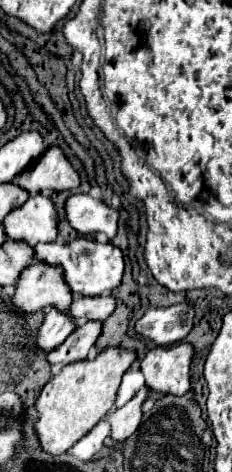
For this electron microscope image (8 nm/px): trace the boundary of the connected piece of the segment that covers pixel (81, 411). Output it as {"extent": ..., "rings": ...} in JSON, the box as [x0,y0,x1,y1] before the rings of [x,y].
{"extent":[34,349,136,455],"rings":[[[104,349],[96,359],[84,359],[64,367],[56,377],[52,377],[40,391],[36,399],[38,421],[34,425],[40,449],[48,455],[66,453],[78,439],[82,439],[116,401],[120,379],[124,371],[136,359],[134,351],[128,349]]]}

